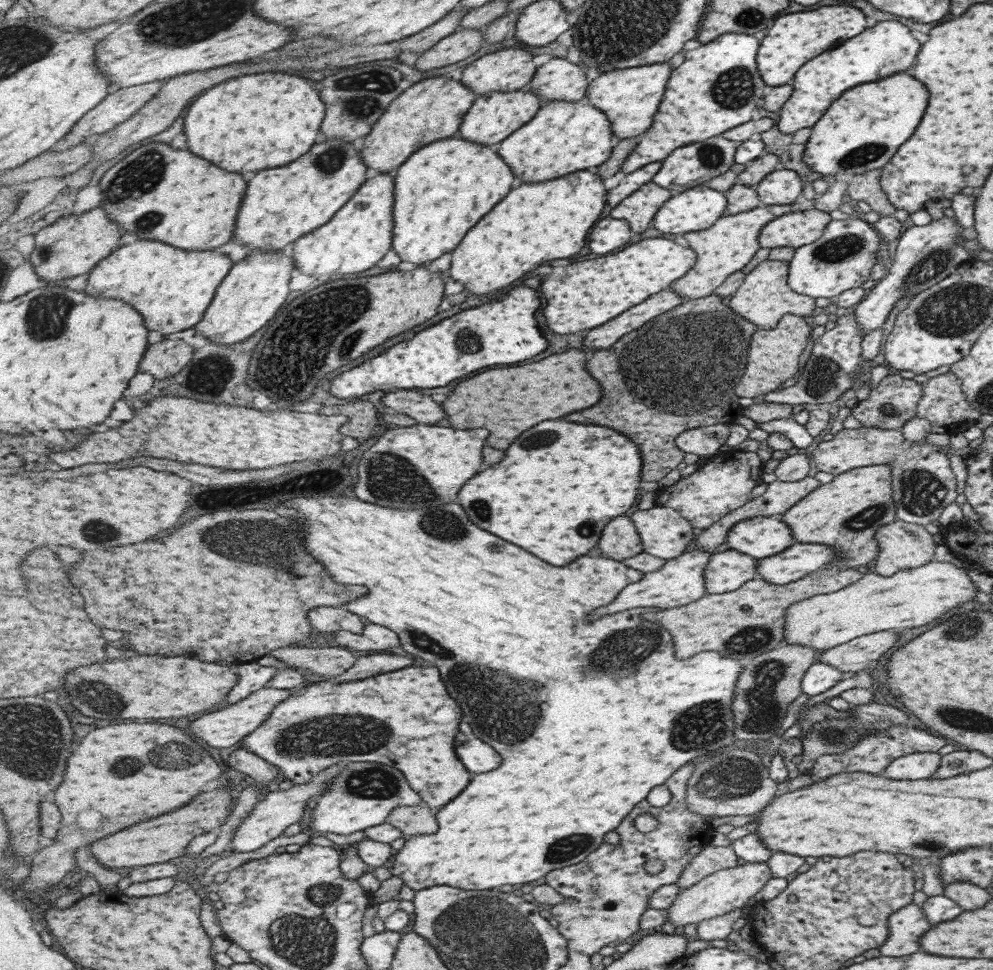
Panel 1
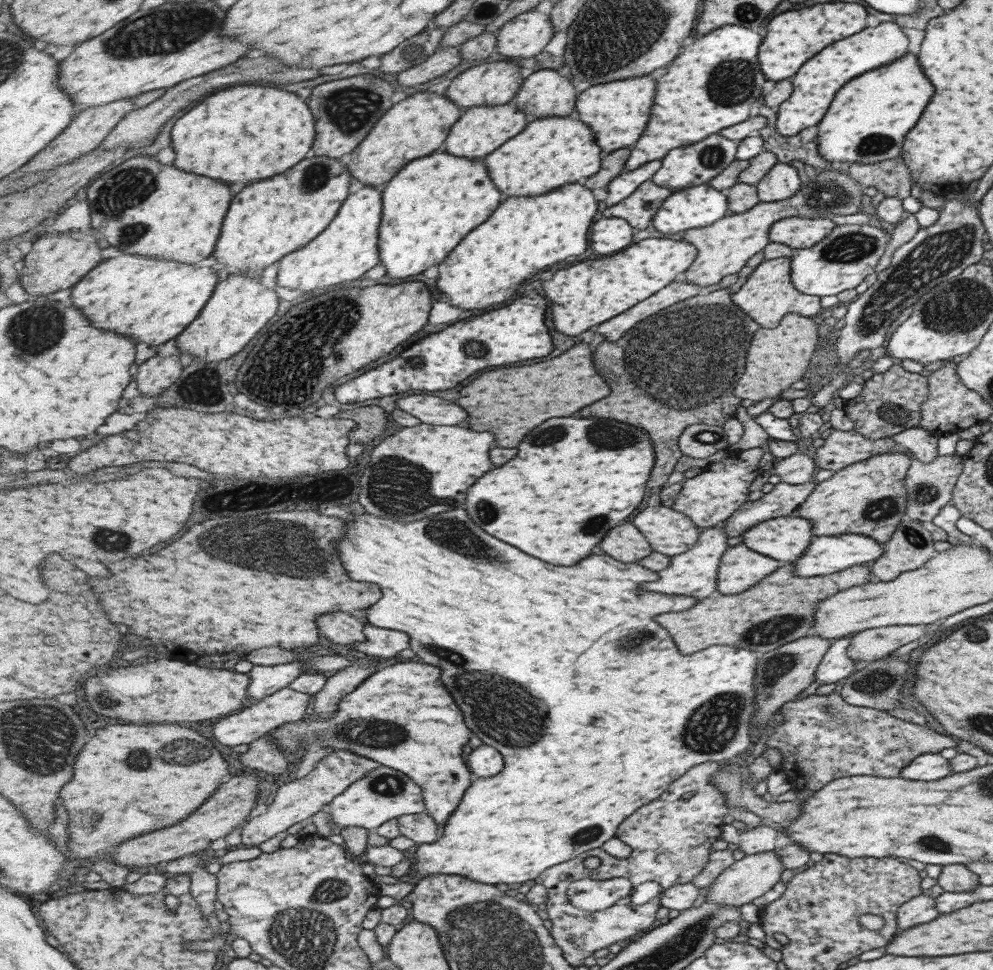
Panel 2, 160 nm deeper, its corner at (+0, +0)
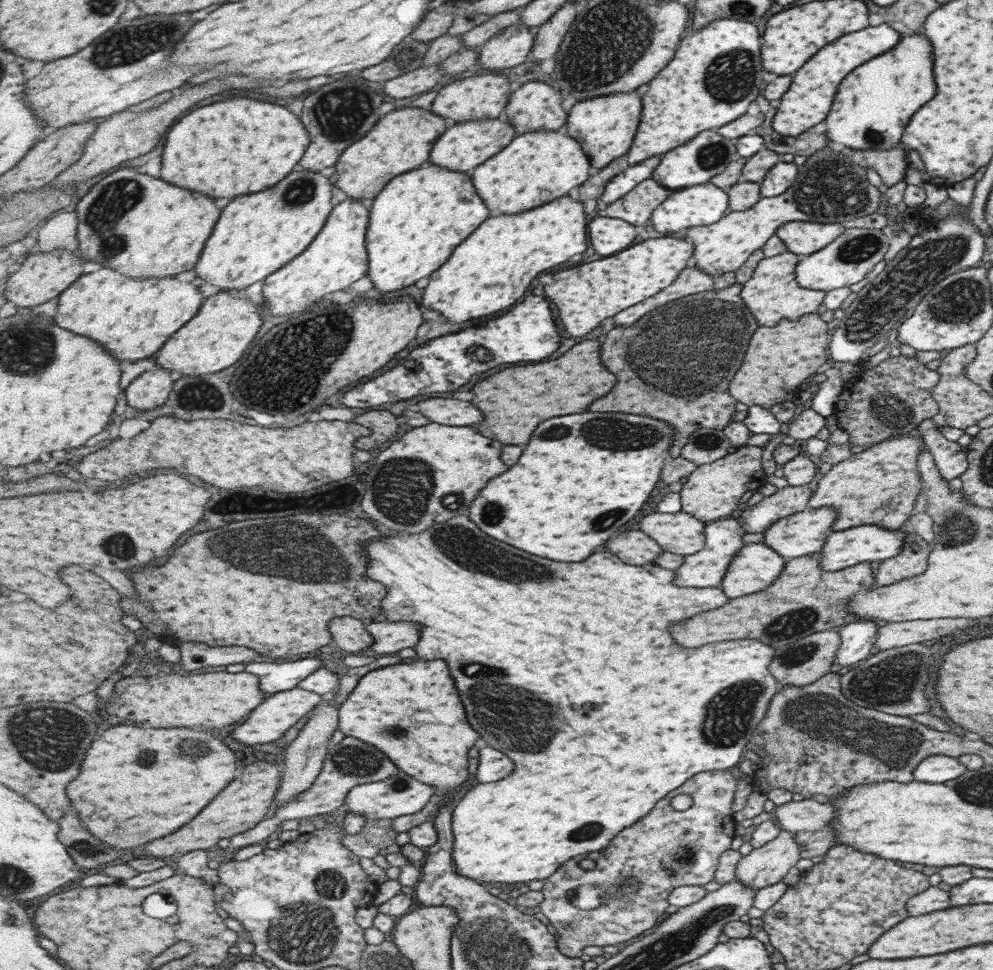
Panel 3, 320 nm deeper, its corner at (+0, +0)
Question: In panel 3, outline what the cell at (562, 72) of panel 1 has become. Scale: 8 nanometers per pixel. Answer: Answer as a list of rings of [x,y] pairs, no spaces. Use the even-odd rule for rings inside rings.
[[[529,81],[521,85],[509,99],[509,104],[504,112],[504,116],[513,122],[517,135],[529,132],[539,132],[540,130],[559,130],[561,126],[568,123],[568,114],[563,110],[563,93],[553,86],[540,81]]]

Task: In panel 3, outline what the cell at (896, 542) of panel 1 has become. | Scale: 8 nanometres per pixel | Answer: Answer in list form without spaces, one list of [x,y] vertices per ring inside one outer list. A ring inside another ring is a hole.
[[[908,520],[900,529],[905,532],[901,552],[874,564],[874,586],[889,586],[904,578],[917,576],[926,569],[926,558],[931,550],[929,542],[913,532]]]

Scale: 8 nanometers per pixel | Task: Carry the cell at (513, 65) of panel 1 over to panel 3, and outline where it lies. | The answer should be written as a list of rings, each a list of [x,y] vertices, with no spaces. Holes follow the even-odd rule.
[[[485,72],[484,74],[471,75],[469,78],[459,79],[445,85],[436,96],[431,110],[437,116],[444,116],[449,128],[467,121],[485,120],[504,115],[512,93],[509,83],[513,77]]]

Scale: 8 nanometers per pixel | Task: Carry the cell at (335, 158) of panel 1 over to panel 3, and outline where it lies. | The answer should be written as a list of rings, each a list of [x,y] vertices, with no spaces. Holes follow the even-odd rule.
[[[300,167],[279,184],[233,200],[223,209],[194,271],[219,290],[238,292],[265,280],[292,263],[324,230],[333,209],[333,186],[328,175]]]

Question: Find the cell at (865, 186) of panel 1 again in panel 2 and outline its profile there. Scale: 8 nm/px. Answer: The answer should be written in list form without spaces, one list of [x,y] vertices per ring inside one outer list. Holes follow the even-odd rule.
[[[895,158],[871,164],[849,163],[848,175],[860,184],[861,190],[873,186],[884,197],[897,197],[899,200],[909,196],[910,174],[906,164]]]

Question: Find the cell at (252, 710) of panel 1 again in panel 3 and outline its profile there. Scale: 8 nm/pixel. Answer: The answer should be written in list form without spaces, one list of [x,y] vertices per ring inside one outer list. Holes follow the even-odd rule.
[[[301,687],[281,691],[275,695],[271,694],[271,698],[261,704],[261,708],[257,708],[257,712],[253,712],[253,716],[249,716],[249,720],[235,730],[235,738],[245,742],[245,744],[274,743],[275,740],[283,738],[287,734],[287,730],[299,722],[299,718],[313,712],[321,704],[324,697],[322,694]]]

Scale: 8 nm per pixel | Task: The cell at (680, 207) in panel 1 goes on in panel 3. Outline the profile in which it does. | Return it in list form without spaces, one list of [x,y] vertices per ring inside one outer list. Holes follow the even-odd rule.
[[[709,182],[695,188],[673,191],[669,200],[653,214],[653,226],[659,232],[679,232],[691,227],[718,223],[725,214],[725,192]]]

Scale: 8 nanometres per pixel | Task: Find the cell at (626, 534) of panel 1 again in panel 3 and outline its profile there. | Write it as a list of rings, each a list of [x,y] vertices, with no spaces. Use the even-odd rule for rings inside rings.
[[[631,530],[621,534],[611,542],[611,550],[621,556],[621,560],[629,560],[629,564],[643,566],[655,563],[666,550],[651,536],[641,530]]]

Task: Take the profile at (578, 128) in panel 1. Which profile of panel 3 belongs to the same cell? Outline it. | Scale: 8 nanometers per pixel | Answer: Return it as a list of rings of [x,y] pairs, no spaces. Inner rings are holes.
[[[540,130],[516,136],[503,151],[472,170],[471,175],[480,196],[488,204],[490,216],[495,217],[533,210],[567,196],[571,188],[588,181],[591,166],[591,157],[571,133]]]

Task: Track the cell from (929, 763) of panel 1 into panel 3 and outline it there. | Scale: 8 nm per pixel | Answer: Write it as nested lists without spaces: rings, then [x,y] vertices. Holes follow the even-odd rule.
[[[933,755],[924,758],[913,769],[912,778],[917,782],[929,782],[929,784],[941,784],[947,780],[953,780],[966,771],[956,758],[943,755]]]

